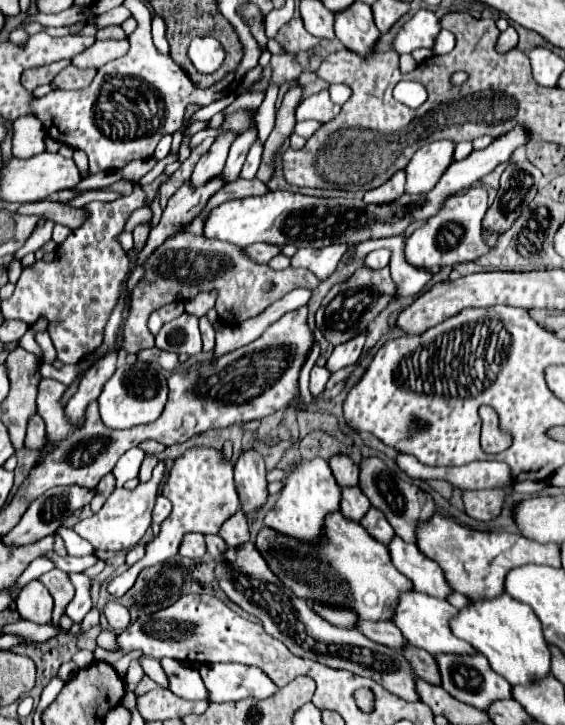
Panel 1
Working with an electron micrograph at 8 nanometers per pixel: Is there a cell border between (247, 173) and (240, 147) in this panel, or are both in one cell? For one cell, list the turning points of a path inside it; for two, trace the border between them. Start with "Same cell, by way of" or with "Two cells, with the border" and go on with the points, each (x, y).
Two cells, with the border (240, 178), (240, 173), (243, 164), (245, 163), (248, 151), (250, 150), (252, 143), (254, 143), (254, 141), (257, 138)

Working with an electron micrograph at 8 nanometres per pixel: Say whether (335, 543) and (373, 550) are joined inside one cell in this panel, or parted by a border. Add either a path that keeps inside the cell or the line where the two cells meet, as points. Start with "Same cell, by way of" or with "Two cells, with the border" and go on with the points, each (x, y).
Same cell, by way of (354, 547)

